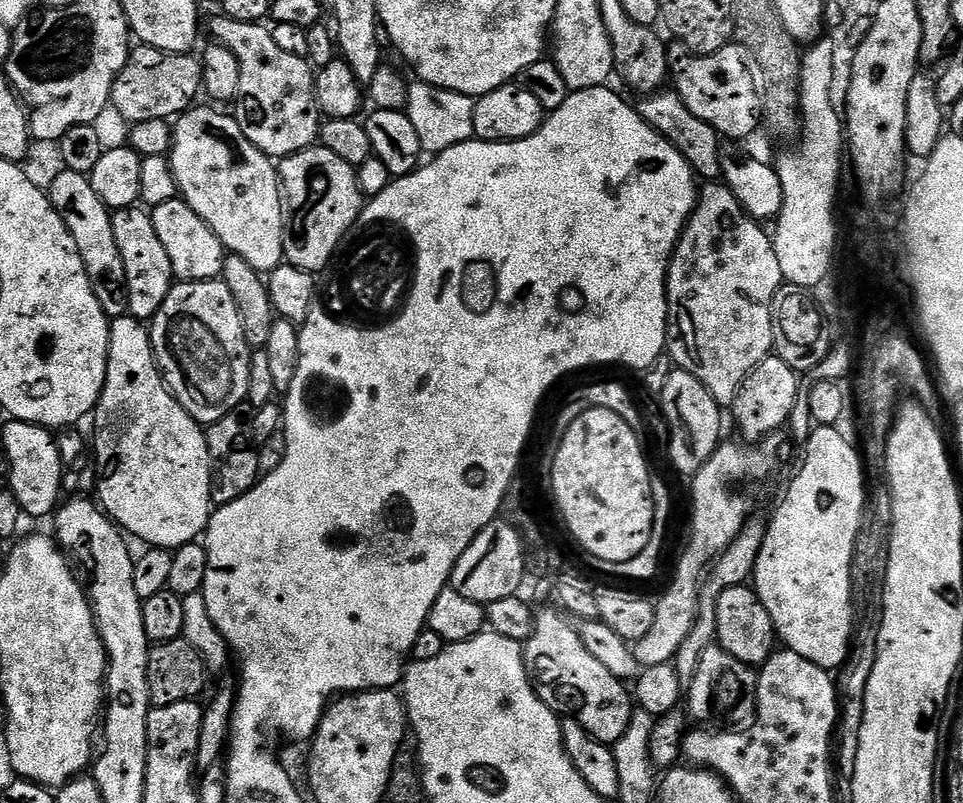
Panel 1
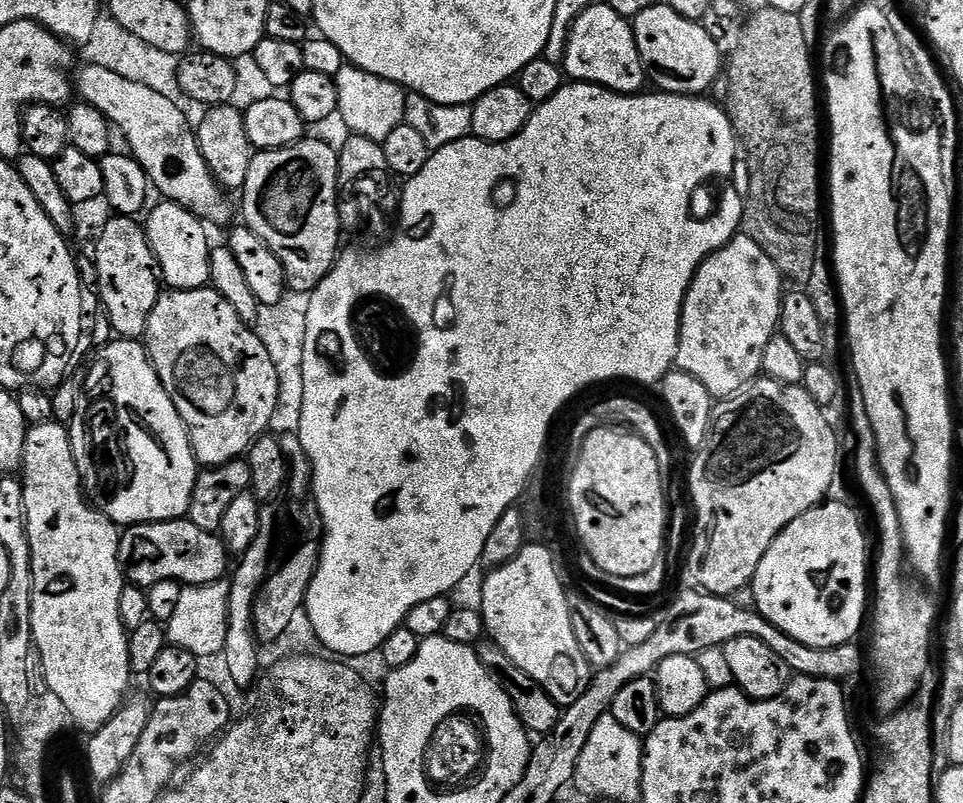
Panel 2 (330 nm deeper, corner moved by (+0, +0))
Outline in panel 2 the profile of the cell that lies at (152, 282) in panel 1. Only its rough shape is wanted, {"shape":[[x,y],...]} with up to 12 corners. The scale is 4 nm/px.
{"shape":[[139,219],[96,240],[95,287],[111,331],[140,340],[162,291]]}

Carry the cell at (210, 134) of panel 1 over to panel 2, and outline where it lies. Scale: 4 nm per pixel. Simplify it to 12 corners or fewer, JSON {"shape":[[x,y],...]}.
{"shape":[[85,63],[94,106],[165,201],[228,216],[194,129],[159,87]]}

